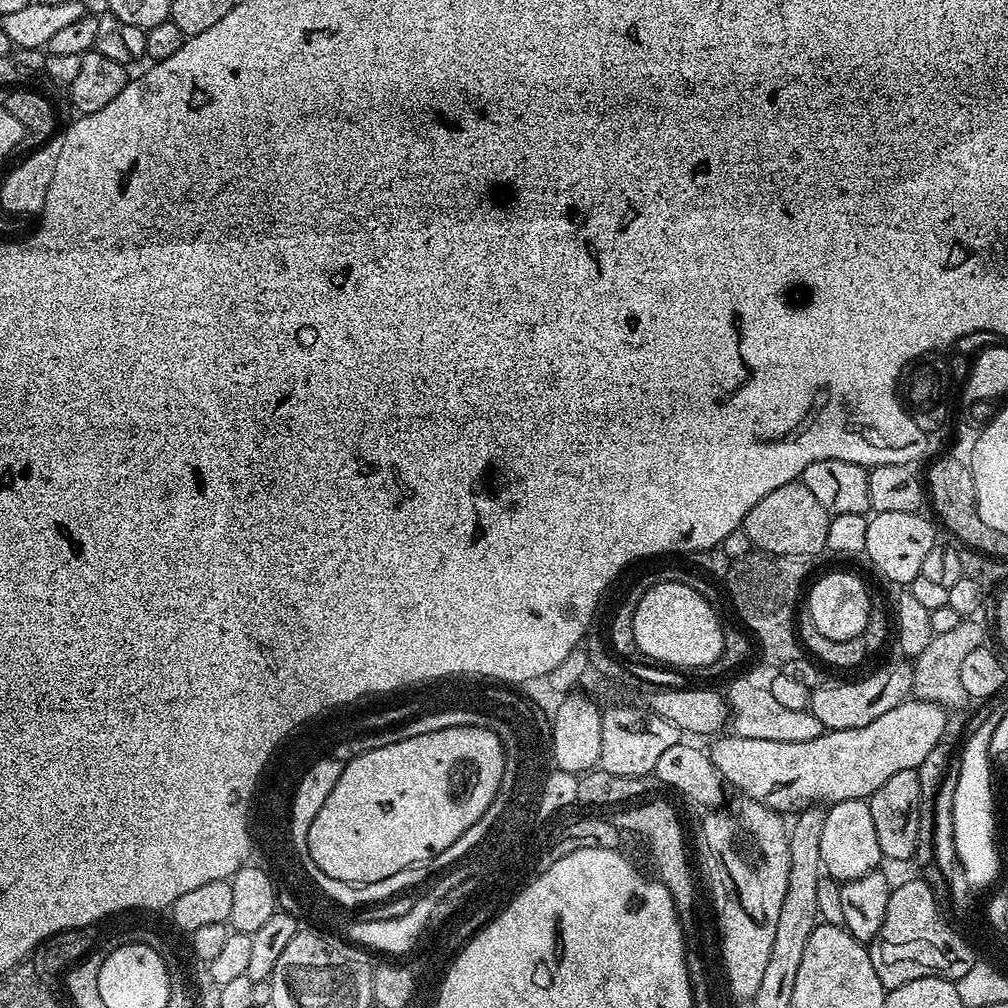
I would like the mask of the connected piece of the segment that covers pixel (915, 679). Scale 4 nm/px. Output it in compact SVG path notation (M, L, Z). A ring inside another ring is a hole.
M961 618L958 626L953 626L947 634L935 634L930 646L915 657L912 671L911 695L917 700L941 704L944 708L955 710L969 699L966 690L962 690L962 661L966 654L985 647L984 628L976 618Z

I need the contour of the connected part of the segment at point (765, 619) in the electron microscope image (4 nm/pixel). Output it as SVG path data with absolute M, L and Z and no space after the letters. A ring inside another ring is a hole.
M753 550L744 557L733 559L728 576L722 580L723 586L728 587L733 610L740 615L741 622L745 624L743 627L751 633L755 643L760 643L760 652L768 664L783 666L786 662L801 659L796 603L799 600L801 603L802 589L813 575L812 564L814 560L811 556L775 556Z

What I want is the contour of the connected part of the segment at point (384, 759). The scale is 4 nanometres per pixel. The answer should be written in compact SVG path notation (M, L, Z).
M452 726L433 733L406 738L355 756L345 764L342 778L326 798L322 810L310 822L308 849L318 868L338 882L382 882L403 868L434 859L456 842L495 800L503 780L504 750L495 731L478 726Z

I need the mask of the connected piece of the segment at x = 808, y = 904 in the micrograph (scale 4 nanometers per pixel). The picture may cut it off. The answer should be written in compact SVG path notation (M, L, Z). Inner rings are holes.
M819 805L803 808L797 813L795 820L795 823L791 823L788 841L791 852L790 882L771 950L771 954L788 956L802 956L806 942L819 921L818 882L822 878L821 838L822 828L825 826L825 809Z

